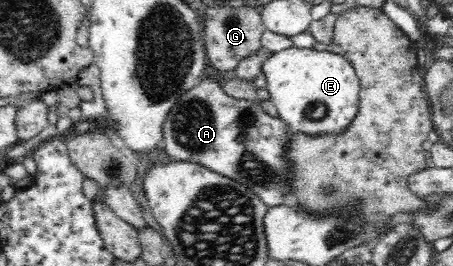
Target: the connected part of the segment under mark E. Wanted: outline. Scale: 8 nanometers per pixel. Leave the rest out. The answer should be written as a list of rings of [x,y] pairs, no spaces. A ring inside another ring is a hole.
[[[284,48],[274,52],[264,60],[262,72],[265,74],[270,100],[291,132],[302,134],[340,134],[348,128],[348,124],[356,118],[359,108],[359,95],[361,92],[360,79],[354,67],[343,56],[326,50],[316,51],[312,48]]]

